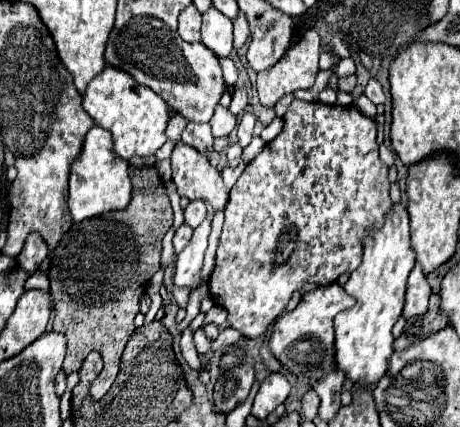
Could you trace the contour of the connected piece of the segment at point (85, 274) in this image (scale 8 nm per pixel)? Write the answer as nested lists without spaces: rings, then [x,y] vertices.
[[[130,166],[128,170],[132,180],[130,206],[126,210],[114,210],[114,214],[88,218],[86,222],[74,222],[52,250],[48,268],[54,302],[52,330],[68,338],[62,370],[78,372],[92,350],[102,354],[104,370],[90,388],[92,398],[102,398],[120,370],[122,350],[136,330],[134,316],[138,314],[138,300],[160,266],[160,242],[172,226],[170,200],[156,168]]]

